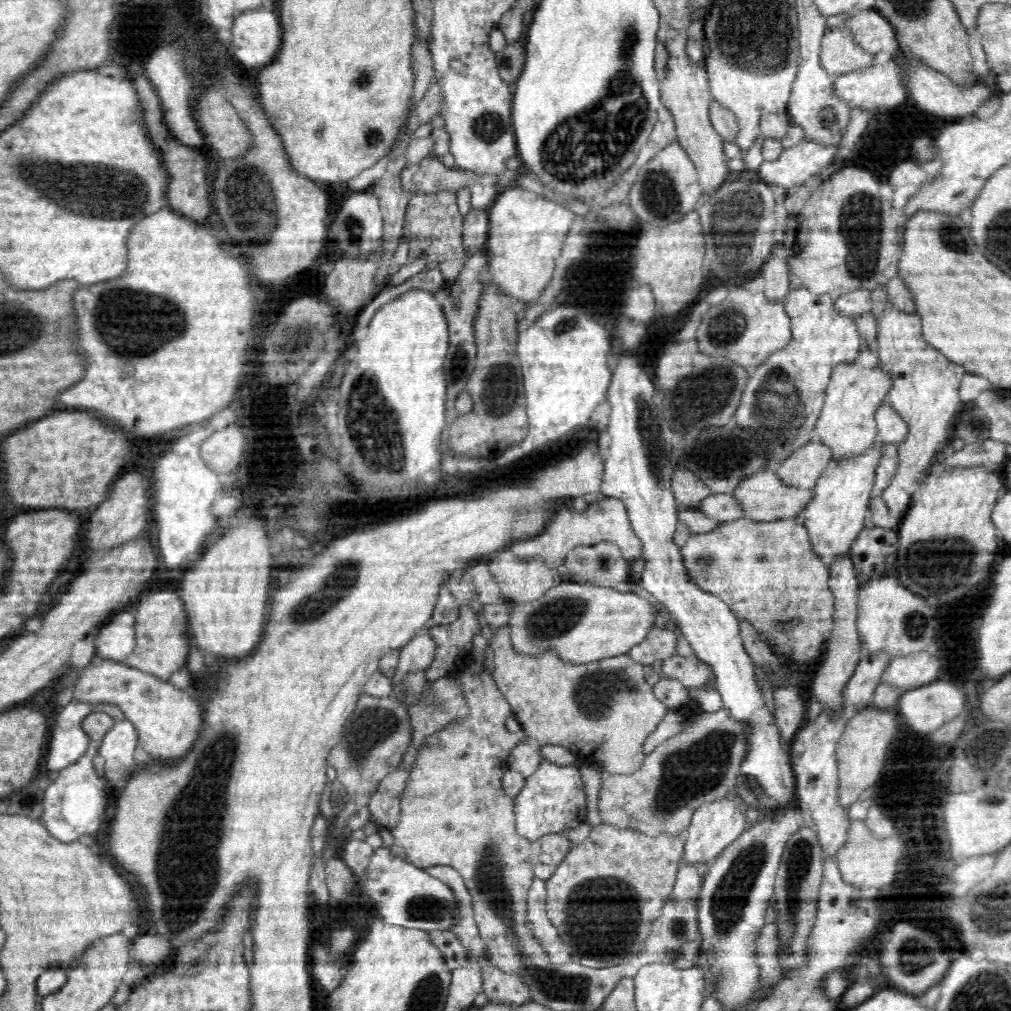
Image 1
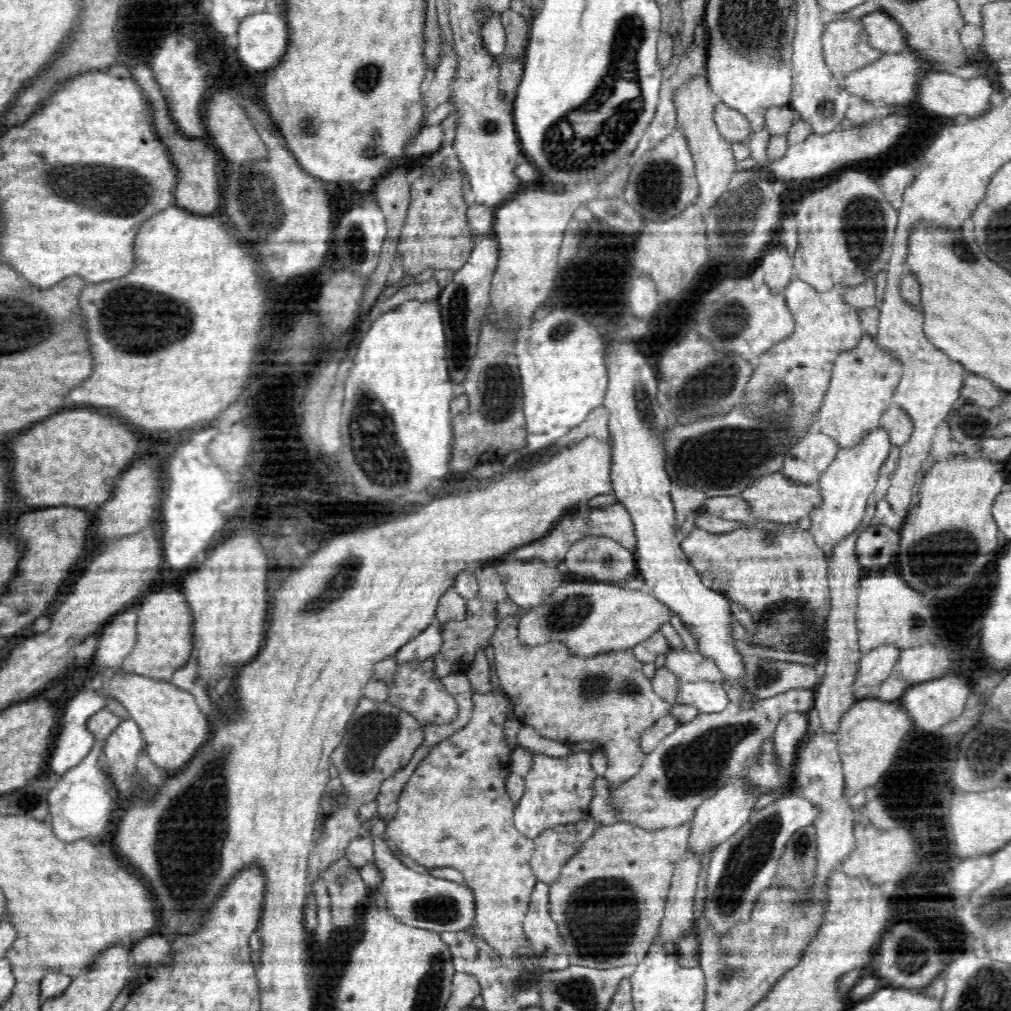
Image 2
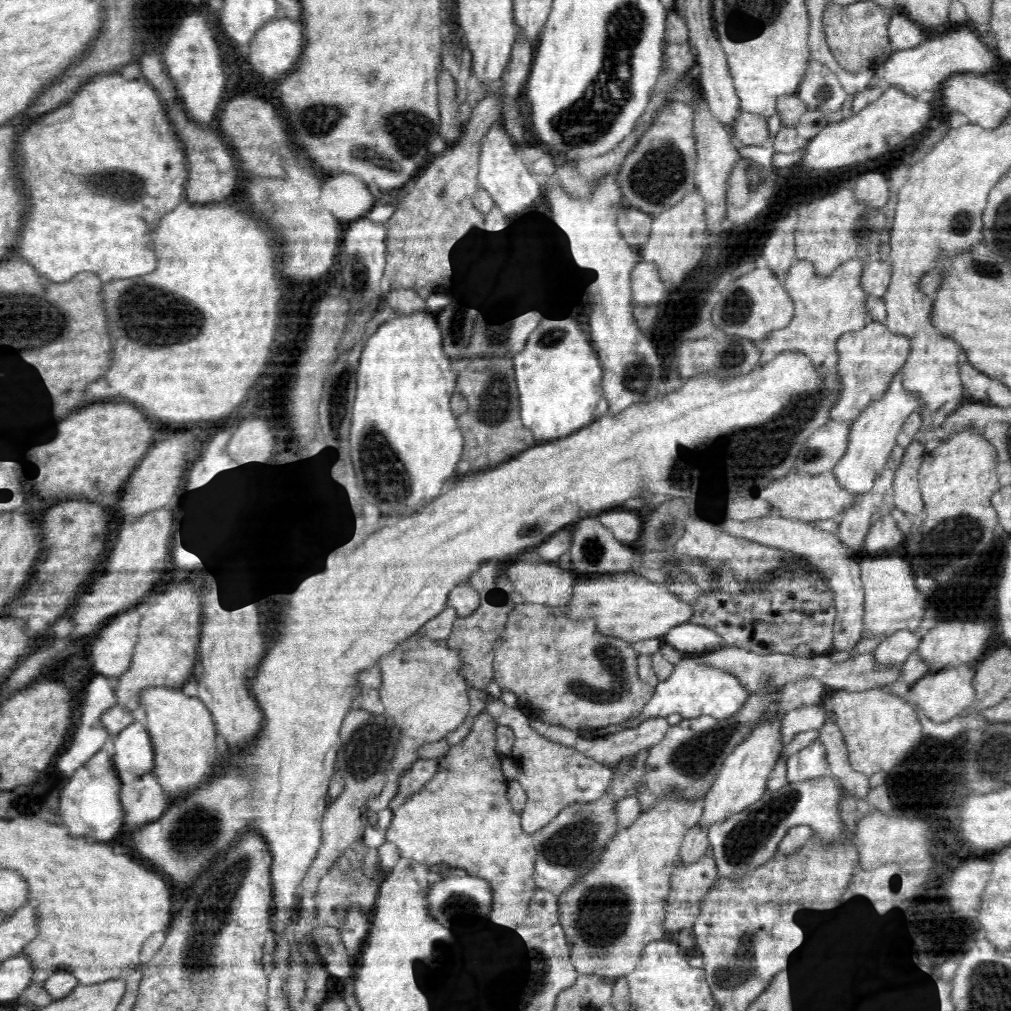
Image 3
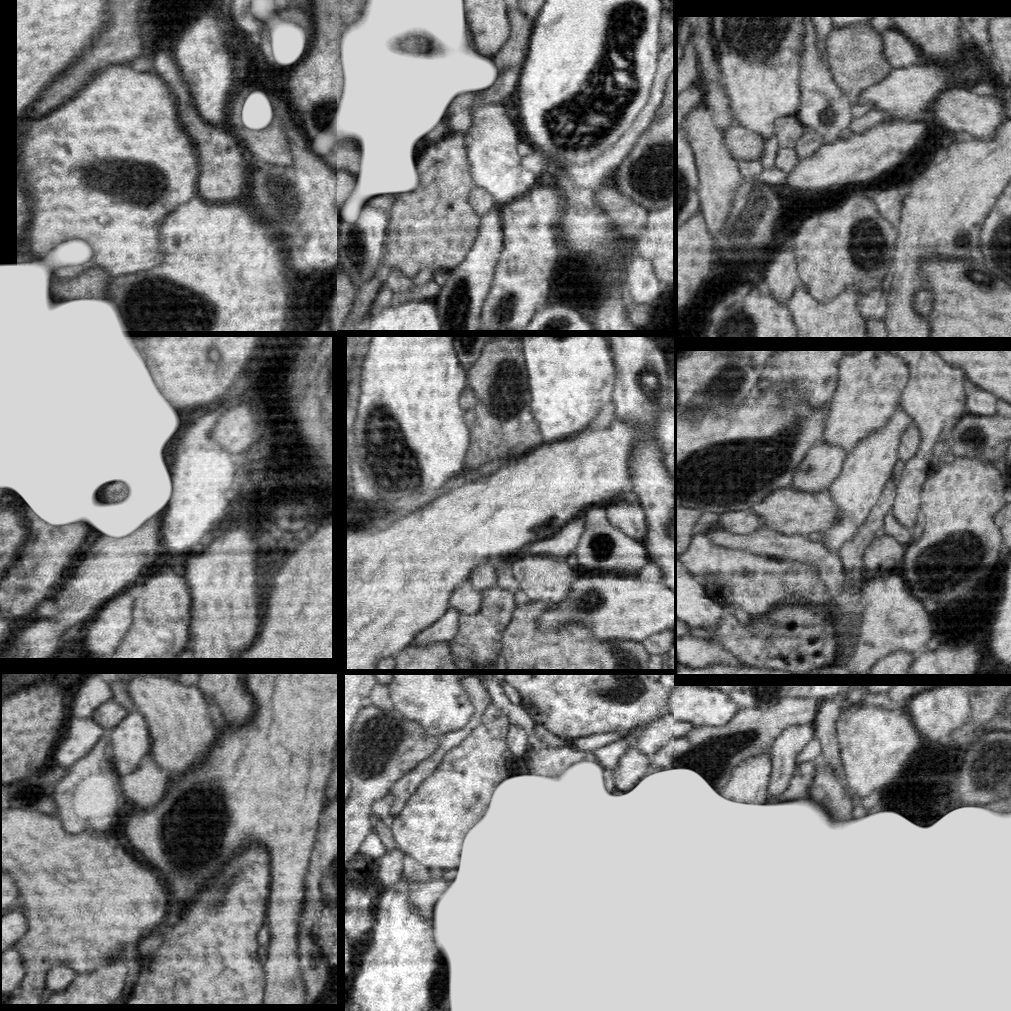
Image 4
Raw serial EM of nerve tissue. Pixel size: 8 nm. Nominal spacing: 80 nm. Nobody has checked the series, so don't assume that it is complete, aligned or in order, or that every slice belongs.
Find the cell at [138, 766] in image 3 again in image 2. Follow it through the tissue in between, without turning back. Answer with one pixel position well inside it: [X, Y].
[125, 745]

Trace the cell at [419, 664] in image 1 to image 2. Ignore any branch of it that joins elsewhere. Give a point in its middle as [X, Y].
[429, 643]

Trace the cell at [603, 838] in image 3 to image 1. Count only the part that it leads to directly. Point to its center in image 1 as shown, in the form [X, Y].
[548, 852]

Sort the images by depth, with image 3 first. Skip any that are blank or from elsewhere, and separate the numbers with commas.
3, 4, 2, 1

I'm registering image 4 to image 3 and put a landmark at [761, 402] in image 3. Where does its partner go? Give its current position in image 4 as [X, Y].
[764, 416]

